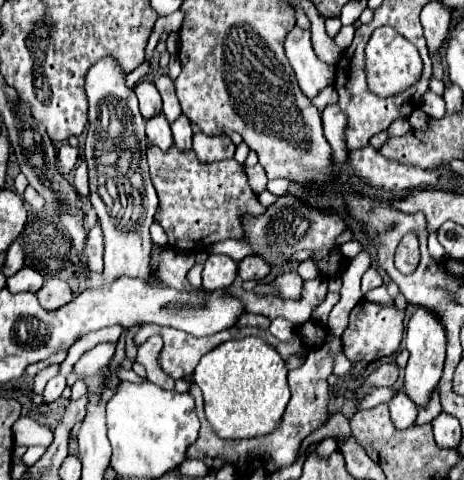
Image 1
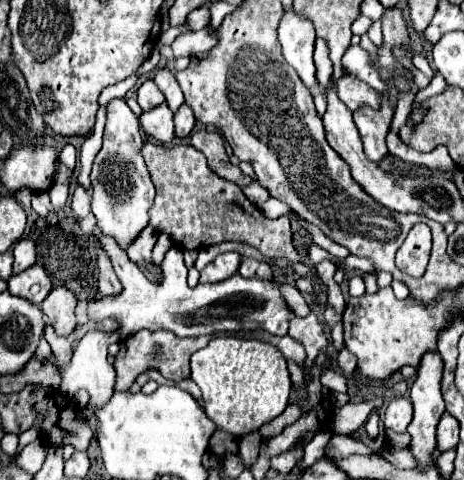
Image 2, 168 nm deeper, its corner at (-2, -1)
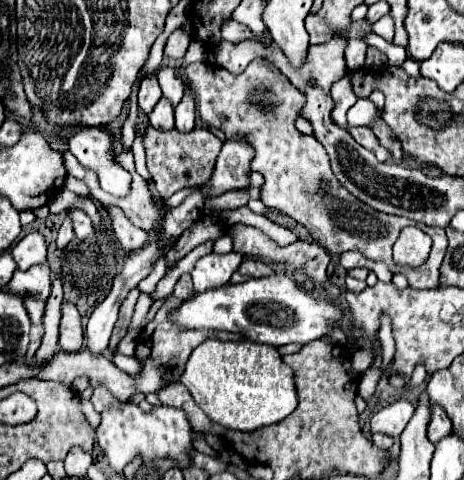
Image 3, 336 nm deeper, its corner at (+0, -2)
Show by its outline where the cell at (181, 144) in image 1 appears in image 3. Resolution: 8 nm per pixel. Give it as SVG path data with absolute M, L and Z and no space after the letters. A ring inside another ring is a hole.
M185 94L175 106L175 128L181 132L191 132L195 128L195 100L191 94Z

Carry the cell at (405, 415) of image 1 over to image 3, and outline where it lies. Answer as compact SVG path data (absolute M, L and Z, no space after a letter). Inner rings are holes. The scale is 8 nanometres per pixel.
M397 400L385 408L381 408L373 418L371 418L371 432L381 432L393 438L399 438L401 432L405 430L407 422L411 420L415 408L407 400Z

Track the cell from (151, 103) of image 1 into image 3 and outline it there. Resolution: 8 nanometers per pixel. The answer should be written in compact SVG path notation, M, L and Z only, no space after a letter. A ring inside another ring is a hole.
M151 74L151 76L145 76L141 80L141 86L139 86L139 108L149 114L157 100L161 98L161 88L159 88L159 82L157 82L157 76Z

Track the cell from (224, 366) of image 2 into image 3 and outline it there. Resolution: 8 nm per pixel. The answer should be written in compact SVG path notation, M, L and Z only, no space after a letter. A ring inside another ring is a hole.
M251 340L203 342L193 350L179 382L189 388L195 404L209 416L209 420L241 432L279 424L299 404L293 368L281 360L277 348Z

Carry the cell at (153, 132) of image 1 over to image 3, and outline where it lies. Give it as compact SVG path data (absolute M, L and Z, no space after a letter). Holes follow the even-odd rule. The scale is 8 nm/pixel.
M165 96L157 102L153 112L149 114L149 120L151 120L151 126L155 126L159 130L171 130L175 126L173 106L171 106L171 102Z

